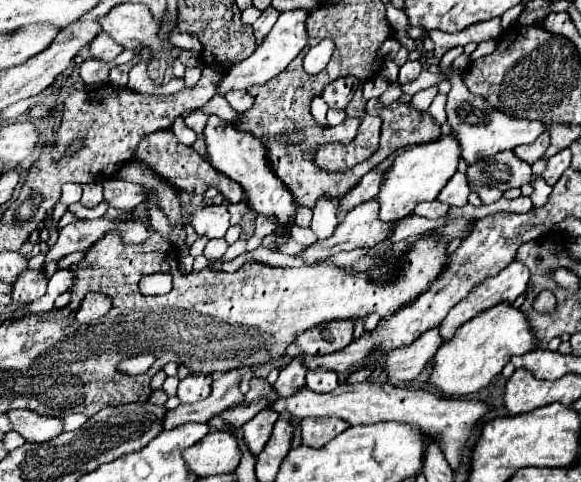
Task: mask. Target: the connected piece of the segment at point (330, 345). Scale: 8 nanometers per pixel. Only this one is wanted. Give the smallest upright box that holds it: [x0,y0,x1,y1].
[295,320,355,356]

